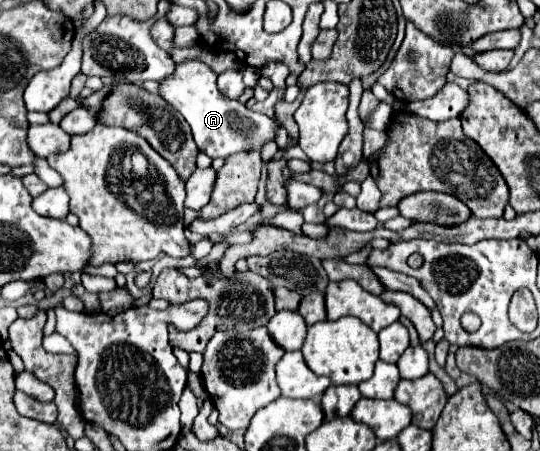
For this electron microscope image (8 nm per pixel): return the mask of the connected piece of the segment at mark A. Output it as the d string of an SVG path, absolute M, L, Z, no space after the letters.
M185 60L175 66L173 74L165 76L159 82L159 94L163 96L163 100L169 102L177 112L181 112L181 116L189 122L197 148L205 152L211 160L215 160L243 150L261 150L263 144L275 140L275 130L279 122L267 118L265 114L249 110L239 100L231 100L219 94L215 76L217 74L205 62Z

